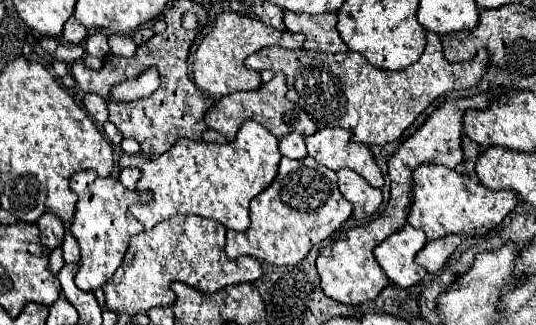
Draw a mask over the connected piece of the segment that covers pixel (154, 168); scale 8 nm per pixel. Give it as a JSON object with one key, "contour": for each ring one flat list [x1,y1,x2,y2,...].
{"contour":[[246,120,238,130,236,140,226,144,182,138,154,160,142,156,136,158,134,166,142,170,136,190,152,190,152,200,148,204,130,206,130,212,146,230,152,230,156,224,176,214,196,214,214,218,226,228,244,232,250,228,250,200,276,178,280,158,278,140,252,120]]}

